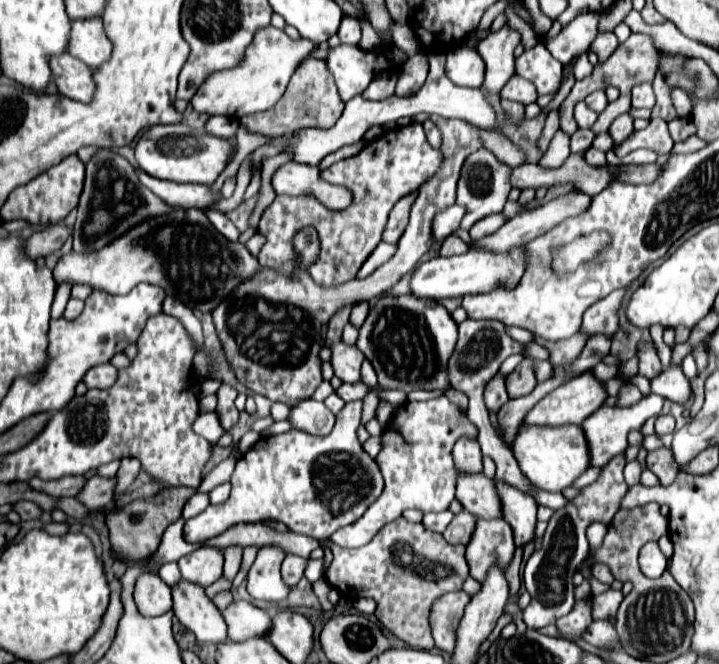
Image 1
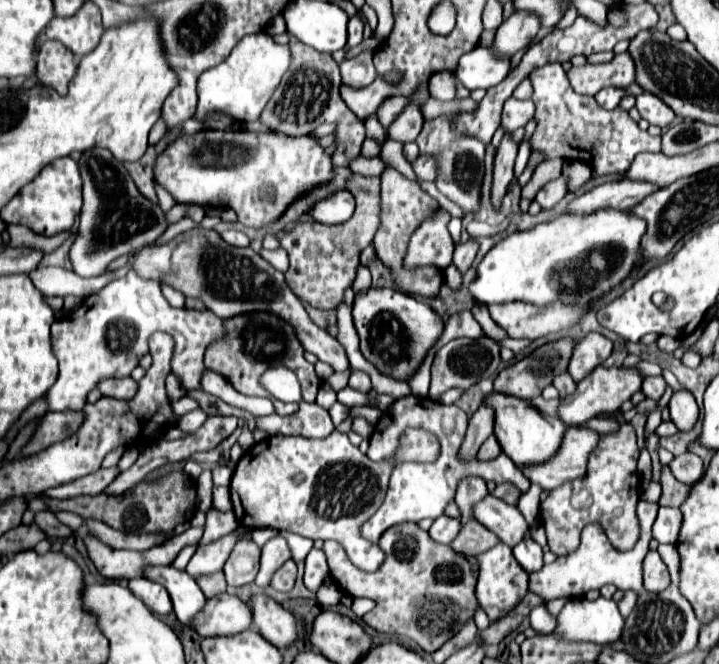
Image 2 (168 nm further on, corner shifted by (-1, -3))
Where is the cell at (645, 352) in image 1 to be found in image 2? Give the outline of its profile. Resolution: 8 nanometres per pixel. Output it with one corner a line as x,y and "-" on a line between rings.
646,376
642,382
642,392
646,394
646,398
652,398
656,402
662,398
664,390
666,390
666,382
662,376

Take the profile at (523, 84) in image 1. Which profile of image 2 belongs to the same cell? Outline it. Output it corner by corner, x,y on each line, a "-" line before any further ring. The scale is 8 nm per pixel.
510,96
504,104
504,112
502,112
502,128
514,132
520,126
526,126
528,120
534,116
534,102
528,100
518,100
514,96

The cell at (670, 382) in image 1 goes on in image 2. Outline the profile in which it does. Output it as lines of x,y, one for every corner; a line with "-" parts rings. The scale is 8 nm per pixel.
678,390
672,394
670,402
670,416
678,430
690,430
698,420
698,404
688,390

